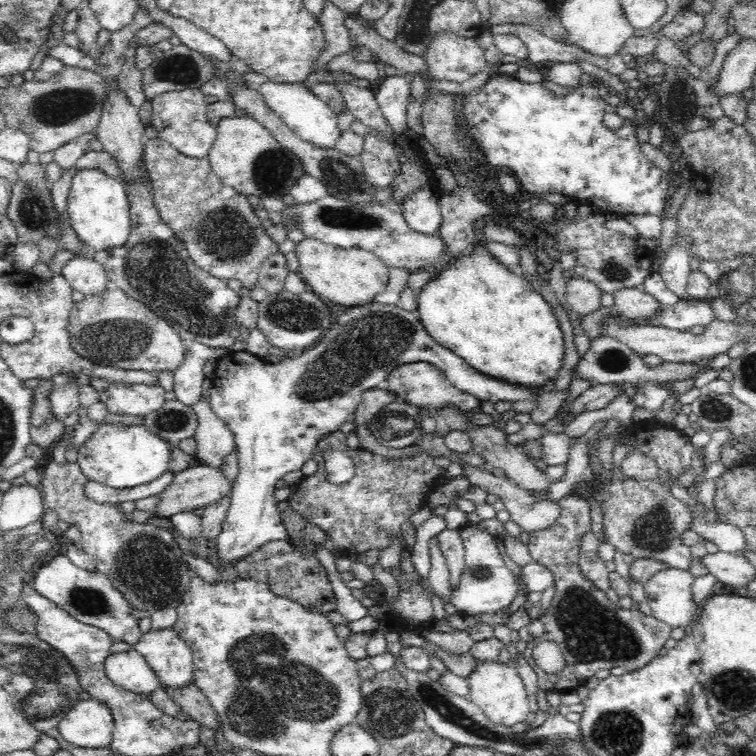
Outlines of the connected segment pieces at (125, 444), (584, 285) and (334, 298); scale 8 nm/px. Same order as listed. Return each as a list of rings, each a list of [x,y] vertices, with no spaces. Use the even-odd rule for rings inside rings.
[[[100,423],[98,430],[77,450],[77,463],[88,481],[99,482],[102,485],[110,486],[111,489],[130,489],[146,485],[165,473],[172,447],[172,443],[158,437],[154,432],[146,429],[144,425],[124,426],[122,424],[105,425]]]
[[[574,276],[566,284],[566,302],[570,308],[582,316],[598,310],[602,291],[593,282],[588,282],[579,276]]]
[[[315,238],[296,243],[294,251],[299,261],[297,273],[303,282],[310,284],[312,292],[327,303],[347,307],[368,305],[388,284],[388,266],[371,251],[346,250]]]

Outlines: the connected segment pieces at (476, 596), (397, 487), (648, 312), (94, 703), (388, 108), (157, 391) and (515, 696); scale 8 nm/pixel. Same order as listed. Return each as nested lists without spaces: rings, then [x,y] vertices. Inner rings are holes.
[[[466,524],[459,531],[465,548],[465,563],[459,585],[449,592],[448,602],[457,612],[464,612],[468,616],[496,614],[496,612],[510,614],[508,608],[517,597],[518,580],[498,553],[497,537],[487,531],[471,527],[470,524]]]
[[[340,430],[320,440],[311,459],[317,462],[318,468],[312,476],[303,476],[292,487],[288,501],[290,508],[325,530],[337,550],[349,550],[353,557],[374,548],[384,550],[390,546],[390,534],[404,542],[402,524],[425,505],[440,475],[447,475],[446,469],[434,465],[434,457],[430,454],[392,459],[366,449],[352,449],[346,445],[346,435]],[[326,449],[338,449],[353,460],[355,472],[352,480],[346,484],[327,481],[323,459]]]
[[[642,287],[615,290],[612,309],[617,315],[628,318],[648,319],[661,310],[662,304],[656,301]]]
[[[78,699],[63,714],[58,728],[71,747],[108,747],[114,732],[113,714],[96,699]]]
[[[406,74],[386,77],[376,90],[375,99],[387,125],[398,136],[408,130],[406,105],[410,98],[412,78]]]
[[[110,383],[106,390],[100,392],[99,401],[106,405],[109,414],[138,416],[144,419],[148,414],[160,409],[166,398],[165,390],[160,384],[147,386]]]
[[[478,660],[474,672],[468,676],[469,699],[487,716],[492,725],[516,726],[531,718],[529,697],[516,668],[508,663]]]

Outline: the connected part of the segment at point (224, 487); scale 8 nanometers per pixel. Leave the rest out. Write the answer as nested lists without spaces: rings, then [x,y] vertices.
[[[200,464],[174,473],[172,484],[160,493],[153,512],[170,518],[178,512],[193,512],[231,495],[233,485],[221,470]]]

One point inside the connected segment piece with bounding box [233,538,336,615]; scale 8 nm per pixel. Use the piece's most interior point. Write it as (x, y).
(289, 572)

